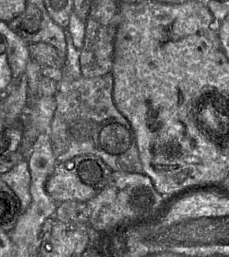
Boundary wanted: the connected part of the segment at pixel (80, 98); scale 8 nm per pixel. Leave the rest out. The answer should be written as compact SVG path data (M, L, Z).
M63 70L63 78L57 83L55 94L56 110L50 129L52 150L58 163L68 161L77 156L94 155L101 158L112 172L143 173L134 130L114 103L113 87L114 77L112 73L94 78L82 76L74 79L66 77Z

